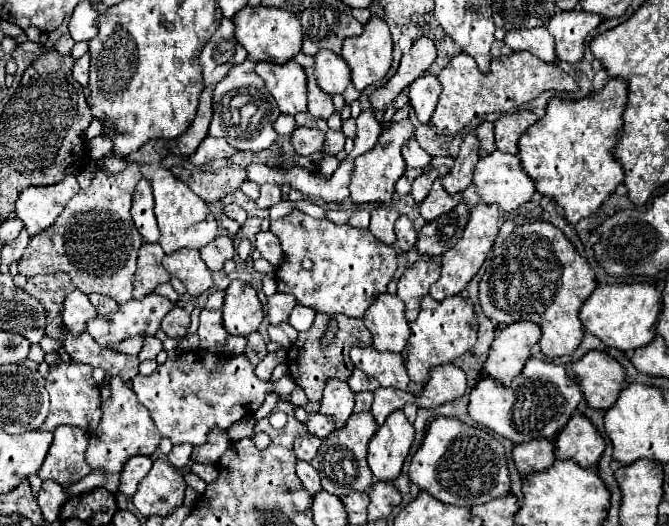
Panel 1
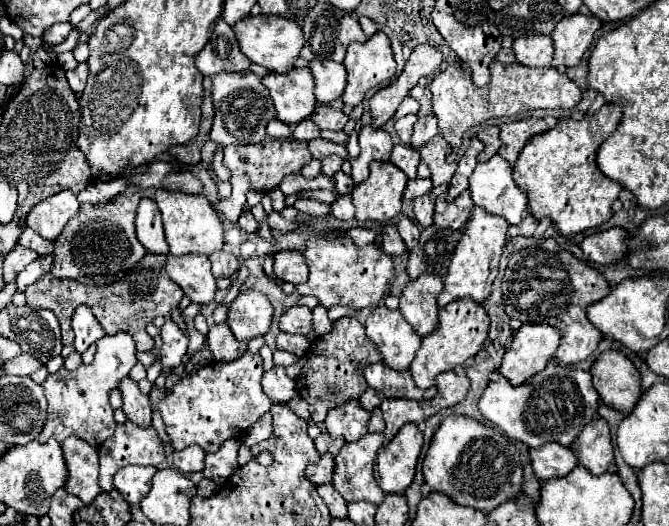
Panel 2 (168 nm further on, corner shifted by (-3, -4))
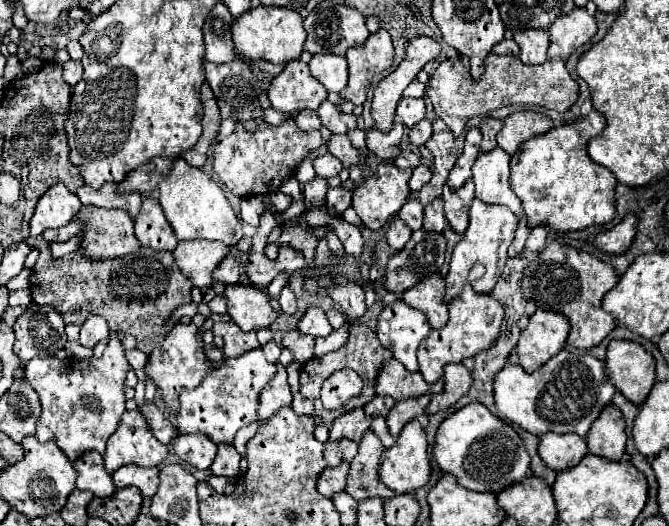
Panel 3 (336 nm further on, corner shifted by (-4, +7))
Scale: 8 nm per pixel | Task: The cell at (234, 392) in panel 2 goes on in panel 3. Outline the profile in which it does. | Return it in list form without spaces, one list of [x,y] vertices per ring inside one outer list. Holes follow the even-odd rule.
[[[252,350],[240,358],[226,360],[224,366],[212,370],[212,374],[198,388],[184,390],[180,394],[180,412],[176,416],[178,432],[206,432],[214,444],[232,444],[236,432],[256,420],[258,396],[274,374],[276,364],[266,362],[262,350]]]

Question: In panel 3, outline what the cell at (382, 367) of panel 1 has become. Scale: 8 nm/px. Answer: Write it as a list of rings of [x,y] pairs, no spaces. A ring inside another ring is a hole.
[[[392,358],[378,374],[376,392],[380,396],[392,396],[394,400],[406,400],[432,392],[432,386],[422,378],[420,372],[408,372],[402,368],[402,364],[398,364],[398,360]]]

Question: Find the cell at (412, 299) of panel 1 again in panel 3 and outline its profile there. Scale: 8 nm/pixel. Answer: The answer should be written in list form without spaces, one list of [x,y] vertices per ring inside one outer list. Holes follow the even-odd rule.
[[[432,274],[406,290],[402,300],[410,308],[424,312],[432,328],[442,328],[448,322],[448,306],[444,304],[444,278],[440,274]]]

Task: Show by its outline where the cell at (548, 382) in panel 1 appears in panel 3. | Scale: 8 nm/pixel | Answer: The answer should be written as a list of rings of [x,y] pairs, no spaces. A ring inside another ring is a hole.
[[[562,350],[532,374],[524,372],[522,366],[508,364],[494,378],[496,406],[508,420],[516,422],[530,434],[542,436],[546,432],[576,432],[586,438],[592,422],[598,418],[602,408],[612,402],[616,392],[604,368],[606,366],[602,360],[570,350]]]

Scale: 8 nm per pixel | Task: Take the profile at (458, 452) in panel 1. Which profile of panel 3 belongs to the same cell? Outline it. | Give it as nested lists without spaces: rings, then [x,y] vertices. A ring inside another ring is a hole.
[[[468,404],[440,424],[436,432],[434,458],[438,466],[444,472],[454,474],[458,484],[464,488],[492,494],[520,482],[530,470],[530,456],[526,454],[522,438],[510,424],[494,416],[484,404]]]

